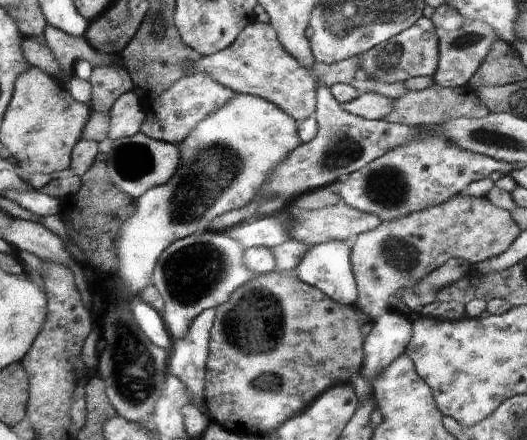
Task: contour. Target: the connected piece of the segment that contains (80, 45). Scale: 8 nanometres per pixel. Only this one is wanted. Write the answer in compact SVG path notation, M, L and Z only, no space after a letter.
M47 24L45 29L45 42L51 48L51 51L54 53L54 56L58 59L59 65L63 72L67 71L67 73L71 76L74 69L74 63L77 59L83 59L83 61L89 61L92 66L95 64L101 63L101 60L105 58L113 58L115 57L107 57L107 55L99 54L94 48L91 48L88 41L83 37L75 37L71 34L68 34L66 31L53 27L52 25Z

